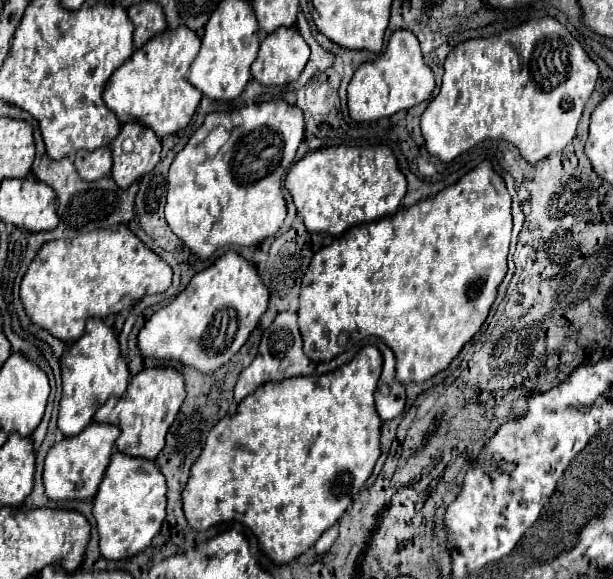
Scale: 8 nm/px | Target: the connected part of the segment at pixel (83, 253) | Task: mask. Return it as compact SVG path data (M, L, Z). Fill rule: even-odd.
M126 225L90 231L74 239L44 243L22 279L20 299L30 319L60 341L76 341L88 317L118 314L144 295L164 293L172 283L172 269L150 251Z

